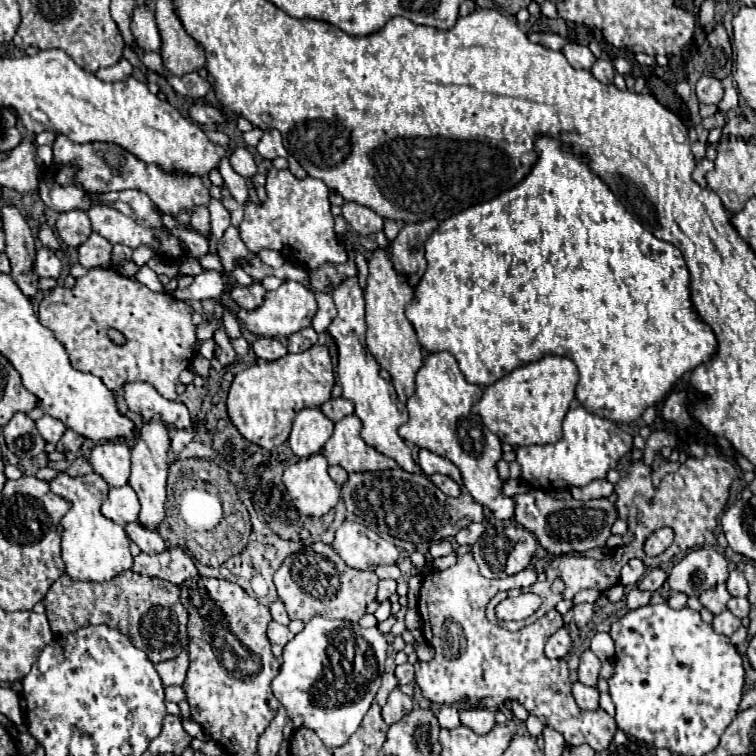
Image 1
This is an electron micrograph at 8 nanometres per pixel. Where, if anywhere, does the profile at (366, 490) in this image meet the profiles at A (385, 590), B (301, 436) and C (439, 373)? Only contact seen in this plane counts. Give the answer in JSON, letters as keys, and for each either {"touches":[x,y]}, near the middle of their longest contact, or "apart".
{"A":"apart","B":"apart","C":{"touches":[472,497]}}

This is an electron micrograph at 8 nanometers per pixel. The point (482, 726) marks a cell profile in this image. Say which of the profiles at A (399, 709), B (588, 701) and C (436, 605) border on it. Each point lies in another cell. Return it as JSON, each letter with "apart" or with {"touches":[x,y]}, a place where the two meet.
{"A":"apart","B":"apart","C":{"touches":[480,707]}}

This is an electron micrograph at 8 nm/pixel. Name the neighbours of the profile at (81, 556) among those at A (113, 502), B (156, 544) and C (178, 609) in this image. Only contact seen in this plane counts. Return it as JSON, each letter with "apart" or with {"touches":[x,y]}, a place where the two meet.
{"A":{"touches":[106,516]},"B":{"touches":[127,534]},"C":{"touches":[95,580]}}

